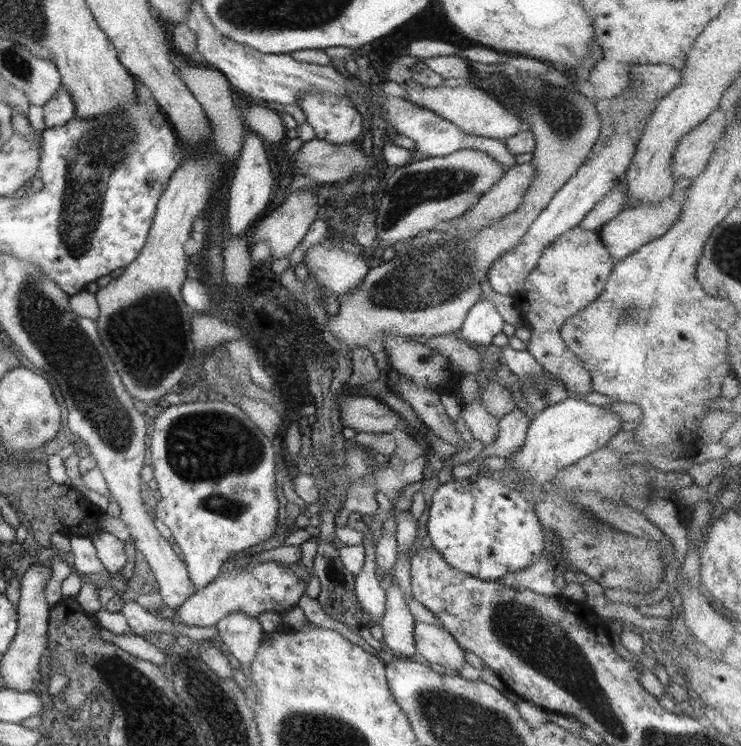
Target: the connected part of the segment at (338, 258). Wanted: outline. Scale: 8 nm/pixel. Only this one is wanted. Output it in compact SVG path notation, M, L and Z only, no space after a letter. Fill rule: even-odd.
M325 243L308 248L302 264L316 283L328 288L335 296L354 292L354 287L362 284L364 276L371 270L361 256Z

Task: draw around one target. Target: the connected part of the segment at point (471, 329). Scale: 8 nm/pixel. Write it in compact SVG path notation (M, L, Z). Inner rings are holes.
M482 295L479 302L474 304L470 314L456 333L458 338L472 346L490 346L492 338L502 332L504 320L494 304Z

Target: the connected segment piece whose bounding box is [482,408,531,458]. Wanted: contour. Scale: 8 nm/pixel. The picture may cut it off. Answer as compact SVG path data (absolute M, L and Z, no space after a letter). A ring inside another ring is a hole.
M516 408L499 418L499 433L496 442L483 449L484 458L491 456L508 458L519 449L519 446L525 441L524 437L531 421L526 413Z

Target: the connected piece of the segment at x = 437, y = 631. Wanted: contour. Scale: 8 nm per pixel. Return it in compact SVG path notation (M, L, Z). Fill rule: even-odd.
M415 621L413 635L416 658L424 663L441 664L452 674L464 666L463 648L444 627Z

